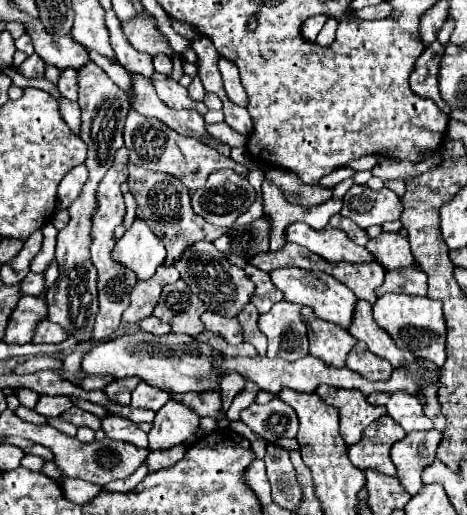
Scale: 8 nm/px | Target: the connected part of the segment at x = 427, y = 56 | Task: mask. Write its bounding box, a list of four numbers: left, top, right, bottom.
[410,42,450,114]

